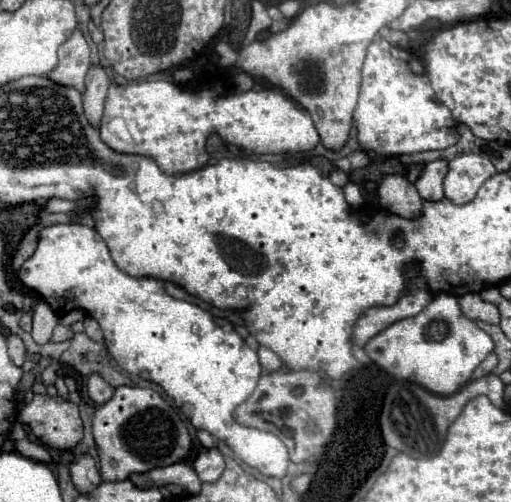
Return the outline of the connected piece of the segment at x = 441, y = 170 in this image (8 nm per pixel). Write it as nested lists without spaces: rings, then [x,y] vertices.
[[[432,161],[426,163],[422,169],[422,175],[416,179],[416,189],[422,199],[442,199],[444,189],[442,189],[442,179],[448,171],[448,161]]]

